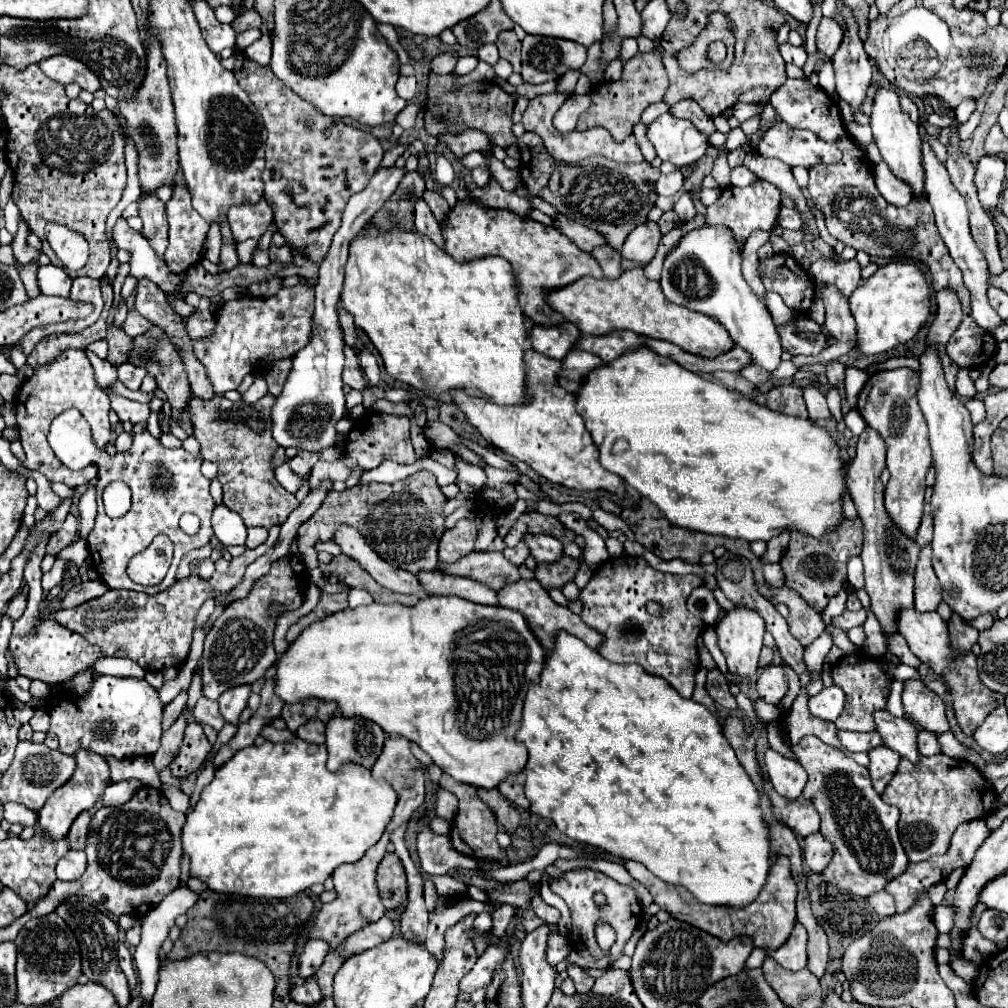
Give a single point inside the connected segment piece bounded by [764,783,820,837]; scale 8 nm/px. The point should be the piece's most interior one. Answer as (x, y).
(799, 815)

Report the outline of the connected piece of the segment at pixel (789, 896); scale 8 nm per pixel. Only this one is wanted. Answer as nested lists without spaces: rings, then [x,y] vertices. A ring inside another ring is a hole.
[[[778,855],[770,867],[770,875],[766,879],[766,887],[762,887],[758,899],[754,899],[754,903],[746,905],[746,907],[710,907],[706,903],[698,903],[698,899],[694,899],[690,893],[686,893],[682,887],[672,887],[668,883],[664,883],[662,879],[658,879],[654,873],[650,873],[646,867],[642,867],[642,863],[634,863],[634,861],[626,861],[626,859],[618,859],[628,873],[644,883],[650,891],[650,895],[654,897],[654,903],[660,905],[660,909],[668,911],[674,919],[690,923],[710,935],[716,935],[722,941],[730,941],[738,935],[750,935],[754,937],[754,945],[756,947],[772,947],[778,949],[790,935],[794,921],[796,921],[796,909],[794,909],[794,901],[796,901],[796,883],[790,875],[790,861],[786,859],[786,855]]]

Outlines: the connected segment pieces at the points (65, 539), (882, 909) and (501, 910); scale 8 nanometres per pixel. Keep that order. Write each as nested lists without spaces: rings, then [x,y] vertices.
[[[70,513],[62,525],[60,531],[56,531],[48,545],[46,545],[46,555],[58,555],[66,545],[74,543],[76,541],[76,533],[78,533],[78,519]]]
[[[878,891],[874,895],[868,895],[868,903],[882,917],[896,913],[896,909],[894,909],[894,897],[890,897],[886,891]]]
[[[502,905],[492,913],[492,929],[494,929],[494,935],[496,937],[504,937],[506,933],[506,927],[510,925],[510,919],[516,915],[516,909],[512,905]]]

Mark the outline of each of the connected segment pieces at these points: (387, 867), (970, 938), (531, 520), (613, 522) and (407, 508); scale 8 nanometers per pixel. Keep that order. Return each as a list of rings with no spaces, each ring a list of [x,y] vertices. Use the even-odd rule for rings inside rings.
[[[386,853],[376,873],[378,891],[386,909],[398,909],[406,903],[406,875],[396,853]]]
[[[982,903],[976,905],[976,909],[973,911],[971,929],[963,937],[962,955],[974,963],[984,963],[986,959],[990,959],[998,951],[998,947],[992,941],[984,938],[977,929],[980,913],[984,909],[986,909],[986,905],[982,905]]]
[[[522,513],[518,517],[518,521],[514,523],[514,527],[508,531],[508,535],[504,537],[504,543],[508,547],[518,545],[518,541],[522,539],[524,533],[548,533],[554,535],[556,539],[560,539],[562,543],[574,541],[576,533],[572,529],[566,529],[556,517],[550,515],[542,515],[542,513]]]
[[[601,508],[596,509],[593,512],[592,517],[599,525],[606,528],[609,532],[621,530],[626,534],[628,540],[635,541],[634,533],[630,530],[625,521],[619,519],[619,517],[606,512]]]
[[[418,471],[404,481],[394,485],[372,483],[372,485],[356,485],[352,489],[344,489],[342,493],[330,491],[326,495],[322,507],[298,529],[296,537],[296,555],[306,563],[308,569],[319,566],[316,543],[332,541],[334,531],[340,525],[348,525],[358,529],[366,543],[386,561],[398,569],[406,569],[414,575],[420,571],[434,571],[438,567],[438,541],[444,533],[444,505],[446,497],[430,471]]]

